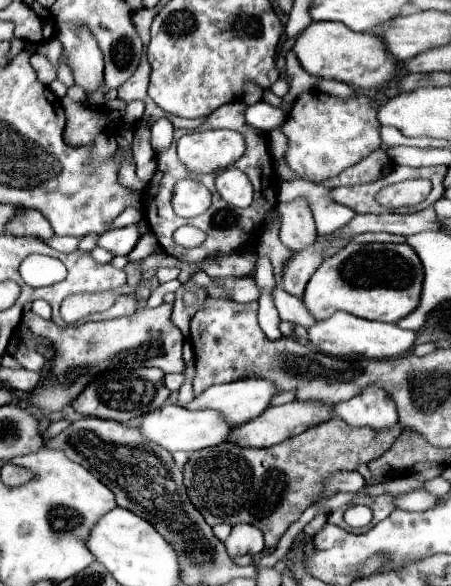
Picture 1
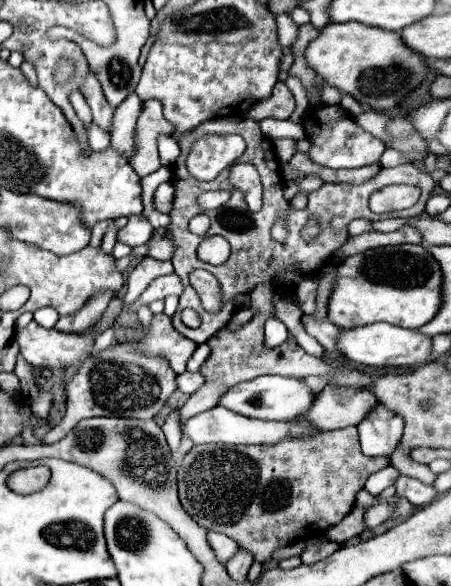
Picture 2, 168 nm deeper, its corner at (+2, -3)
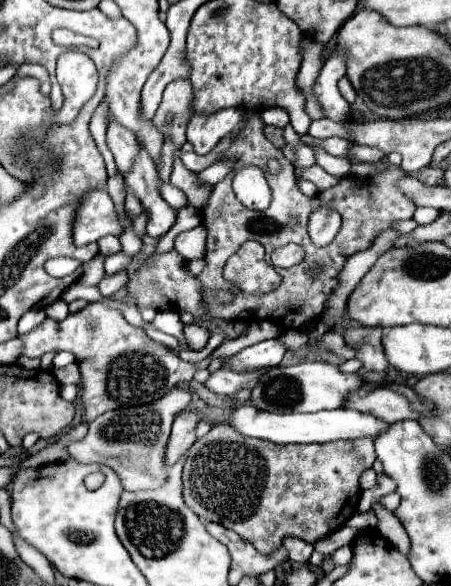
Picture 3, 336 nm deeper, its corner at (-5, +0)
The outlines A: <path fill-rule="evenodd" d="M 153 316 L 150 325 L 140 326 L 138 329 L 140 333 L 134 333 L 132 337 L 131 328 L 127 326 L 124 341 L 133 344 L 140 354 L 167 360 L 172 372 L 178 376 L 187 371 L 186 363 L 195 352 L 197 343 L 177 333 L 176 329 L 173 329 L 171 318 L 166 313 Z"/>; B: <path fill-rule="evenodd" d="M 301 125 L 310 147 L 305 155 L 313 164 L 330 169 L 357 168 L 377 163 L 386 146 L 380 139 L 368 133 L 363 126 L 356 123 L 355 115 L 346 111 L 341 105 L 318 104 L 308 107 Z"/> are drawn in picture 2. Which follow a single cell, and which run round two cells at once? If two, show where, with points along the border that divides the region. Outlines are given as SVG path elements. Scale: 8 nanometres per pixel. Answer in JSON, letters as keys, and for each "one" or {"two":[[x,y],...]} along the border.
{"A":"one","B":"one"}

